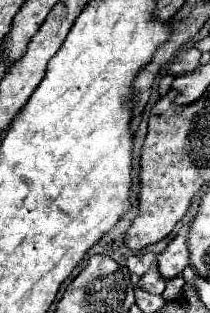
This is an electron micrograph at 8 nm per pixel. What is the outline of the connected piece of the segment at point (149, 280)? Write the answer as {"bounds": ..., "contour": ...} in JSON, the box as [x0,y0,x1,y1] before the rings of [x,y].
{"bounds":[137,263,165,295],"contour":[[[153,263],[153,267],[139,279],[137,287],[141,287],[147,293],[157,293],[161,295],[165,289],[165,281],[161,281],[161,277],[157,277],[157,265]]]}

